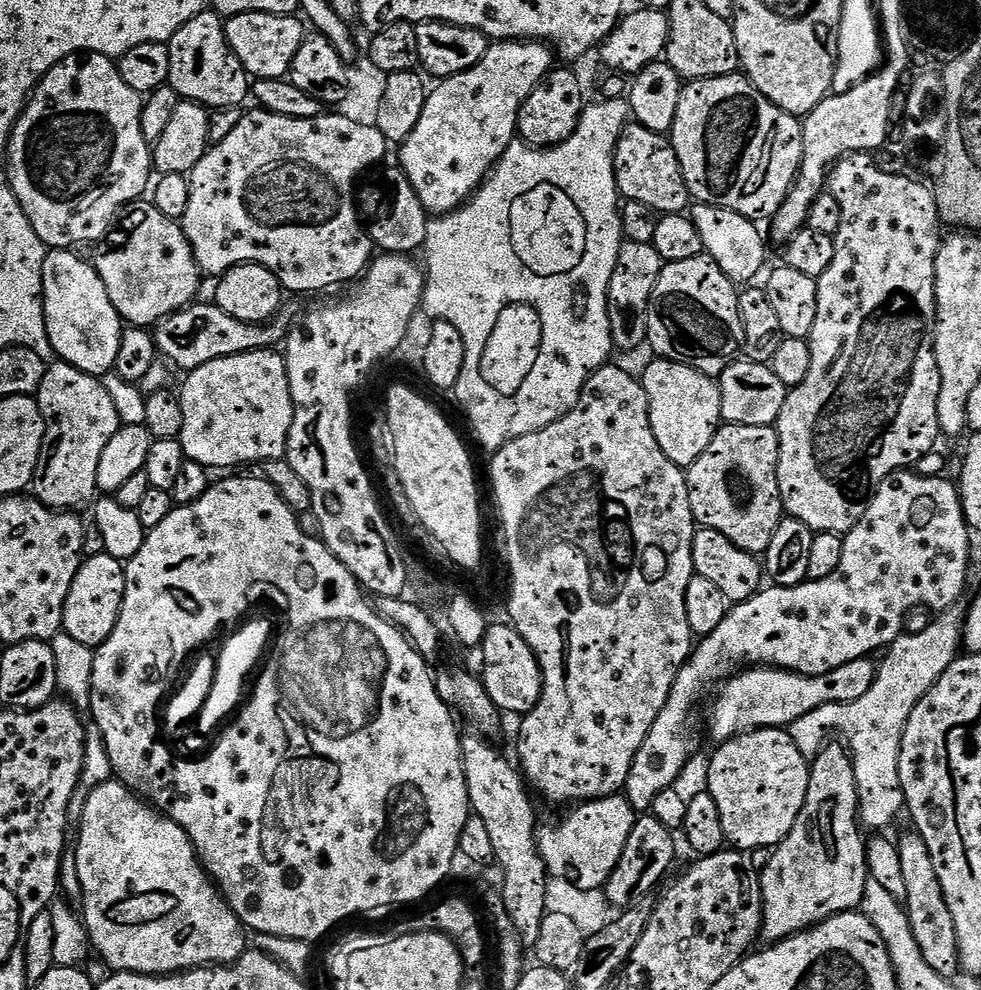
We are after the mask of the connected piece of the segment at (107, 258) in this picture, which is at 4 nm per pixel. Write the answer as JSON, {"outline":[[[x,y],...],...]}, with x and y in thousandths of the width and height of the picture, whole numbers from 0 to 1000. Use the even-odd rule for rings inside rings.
{"outline":[[[147,205],[129,211],[120,229],[109,239],[110,251],[96,260],[96,266],[123,324],[137,331],[154,332],[201,302],[206,276],[187,229],[165,216],[158,205]]]}

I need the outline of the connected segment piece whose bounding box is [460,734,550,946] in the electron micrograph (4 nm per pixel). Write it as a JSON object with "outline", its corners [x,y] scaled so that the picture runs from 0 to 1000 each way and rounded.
{"outline":[[[488,741],[474,742],[469,749],[469,763],[473,766],[473,781],[475,782],[475,794],[477,795],[477,810],[480,819],[487,826],[491,826],[503,856],[505,872],[509,874],[512,882],[512,917],[522,928],[522,932],[531,944],[535,955],[545,955],[548,947],[548,939],[552,935],[552,927],[556,922],[557,901],[559,890],[559,876],[550,865],[548,852],[548,835],[546,836],[546,816],[538,805],[539,797],[533,783],[509,760],[501,756],[498,748]]]}

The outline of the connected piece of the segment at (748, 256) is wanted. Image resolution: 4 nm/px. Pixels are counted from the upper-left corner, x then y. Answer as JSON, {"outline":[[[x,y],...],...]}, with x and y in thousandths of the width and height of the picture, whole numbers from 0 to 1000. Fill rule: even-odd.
{"outline":[[[713,204],[706,205],[703,217],[712,236],[716,240],[716,248],[719,256],[744,281],[751,289],[762,289],[775,274],[778,276],[779,262],[783,259],[783,253],[779,248],[779,238],[775,235],[775,226],[770,222],[760,220],[748,212],[740,212],[736,208],[724,208]]]}

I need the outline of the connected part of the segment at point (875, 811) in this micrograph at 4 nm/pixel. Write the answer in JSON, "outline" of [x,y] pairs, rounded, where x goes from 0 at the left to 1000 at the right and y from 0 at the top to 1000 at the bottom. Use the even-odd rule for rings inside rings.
{"outline":[[[975,616],[959,618],[953,623],[954,630],[942,634],[939,638],[927,637],[918,640],[910,651],[905,652],[903,662],[905,664],[896,668],[893,676],[893,691],[883,697],[880,705],[875,709],[865,711],[843,711],[834,713],[834,717],[826,717],[826,721],[818,721],[808,731],[804,731],[802,739],[813,754],[818,763],[831,766],[837,756],[845,751],[847,739],[853,739],[855,746],[862,753],[871,774],[871,786],[873,787],[873,807],[875,809],[875,828],[882,837],[890,836],[893,842],[900,841],[913,827],[917,820],[923,819],[922,799],[917,797],[917,759],[919,758],[919,741],[924,737],[924,729],[928,729],[928,721],[932,721],[932,713],[940,709],[940,705],[964,681],[964,677],[980,662],[981,646],[981,622]]]}

